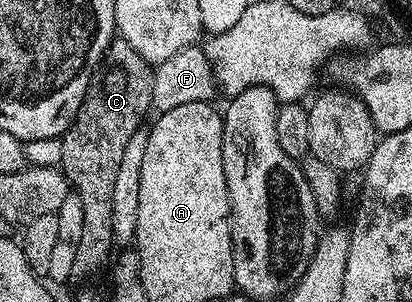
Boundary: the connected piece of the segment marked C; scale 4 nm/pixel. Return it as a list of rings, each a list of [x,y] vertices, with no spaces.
[[[114,39],[105,51],[103,67],[90,84],[77,117],[60,137],[63,158],[59,167],[79,202],[83,202],[83,234],[79,238],[79,250],[75,250],[78,273],[99,271],[109,251],[114,251],[111,194],[115,194],[115,178],[119,174],[119,162],[123,162],[123,150],[127,150],[127,142],[142,127],[141,119],[153,108],[153,76],[154,69],[135,46]]]

